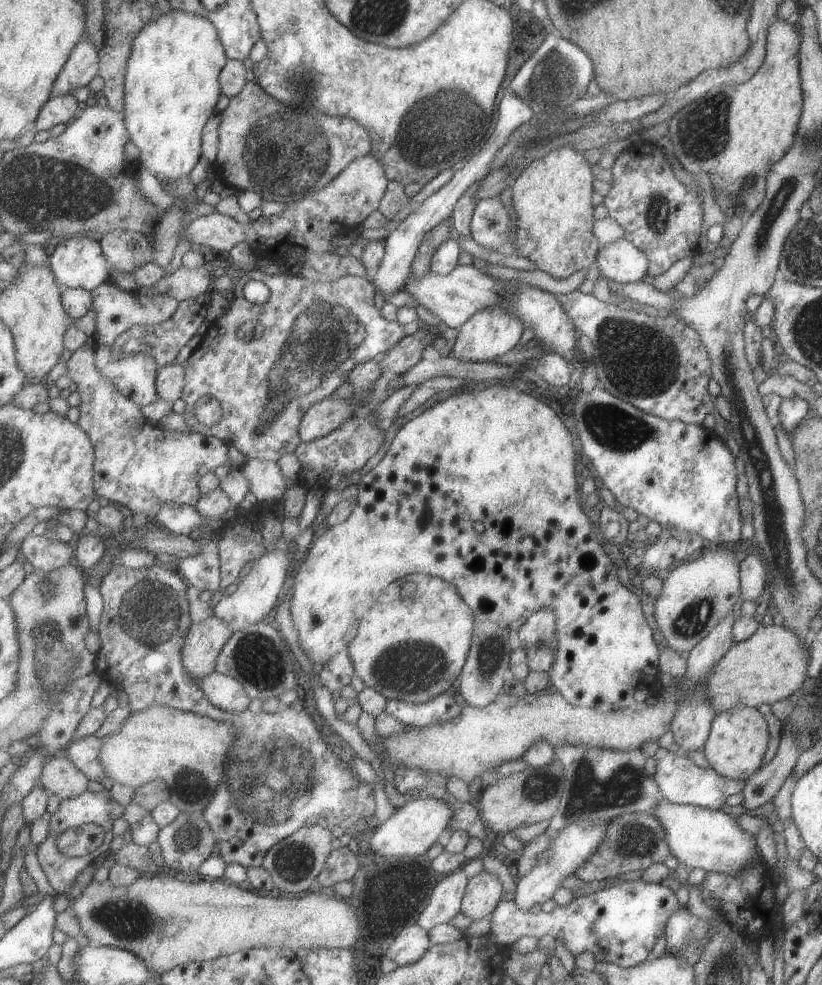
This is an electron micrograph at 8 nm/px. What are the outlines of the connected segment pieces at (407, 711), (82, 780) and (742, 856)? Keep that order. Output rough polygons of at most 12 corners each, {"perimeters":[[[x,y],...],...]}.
{"perimeters":[[[457,693],[421,704],[389,699],[386,712],[425,728],[459,718]],[[68,756],[45,766],[42,786],[59,799],[87,792],[89,778]],[[664,799],[650,812],[677,862],[735,874],[766,864],[721,810]]]}

